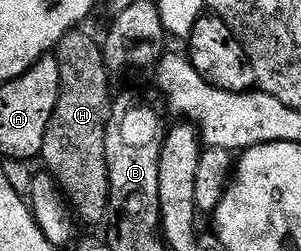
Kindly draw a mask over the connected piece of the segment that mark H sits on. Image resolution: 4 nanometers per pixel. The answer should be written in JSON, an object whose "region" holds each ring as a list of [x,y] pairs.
{"region":[[[84,29],[69,31],[54,51],[62,69],[58,105],[46,129],[44,154],[47,174],[56,180],[65,200],[77,216],[100,223],[110,215],[110,177],[106,165],[106,129],[112,115],[114,90],[104,60],[104,48]]]}

